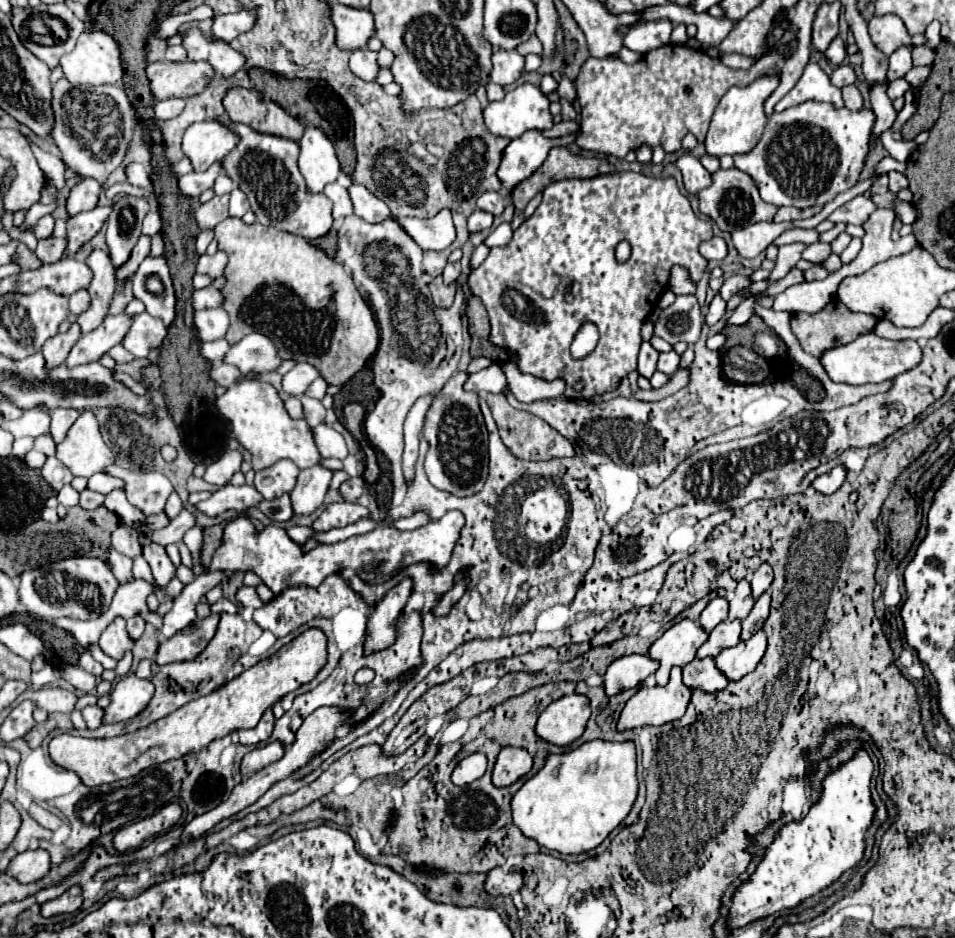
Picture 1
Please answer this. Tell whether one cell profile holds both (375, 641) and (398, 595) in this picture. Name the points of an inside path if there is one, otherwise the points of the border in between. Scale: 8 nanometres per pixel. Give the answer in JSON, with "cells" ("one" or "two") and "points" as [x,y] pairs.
{"cells":"one","points":[[383,617]]}

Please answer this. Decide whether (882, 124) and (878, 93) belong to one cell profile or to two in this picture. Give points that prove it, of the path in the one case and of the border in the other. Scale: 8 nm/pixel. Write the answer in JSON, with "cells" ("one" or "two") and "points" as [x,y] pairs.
{"cells":"one","points":[[883,109]]}

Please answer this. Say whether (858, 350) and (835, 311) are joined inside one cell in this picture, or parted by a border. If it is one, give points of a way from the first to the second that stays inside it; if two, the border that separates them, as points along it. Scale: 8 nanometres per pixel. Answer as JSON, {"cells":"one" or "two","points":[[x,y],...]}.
{"cells":"two","points":[[820,359],[826,352],[844,346],[844,344],[852,343],[856,338],[874,331]]}

